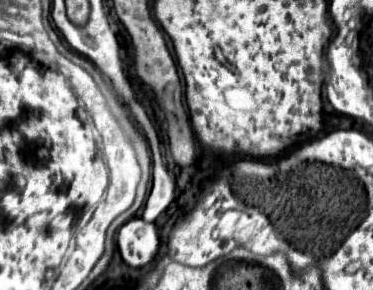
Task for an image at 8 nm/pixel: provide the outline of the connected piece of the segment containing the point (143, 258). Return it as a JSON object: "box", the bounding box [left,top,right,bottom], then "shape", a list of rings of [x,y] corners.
{"box":[118,217,160,267],"shape":[[[140,217],[130,219],[118,231],[118,249],[122,259],[130,267],[148,265],[154,259],[158,245],[160,245],[160,237],[156,225]]]}

